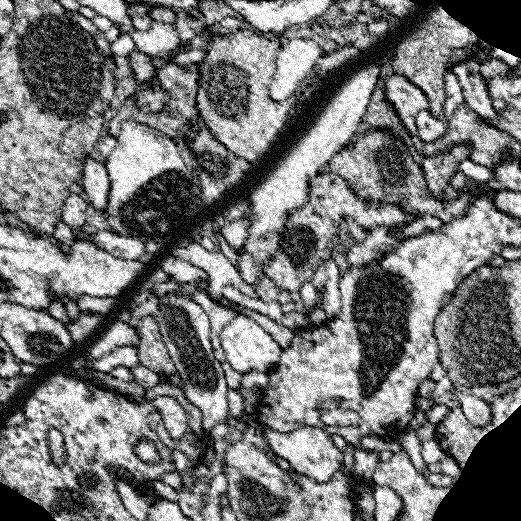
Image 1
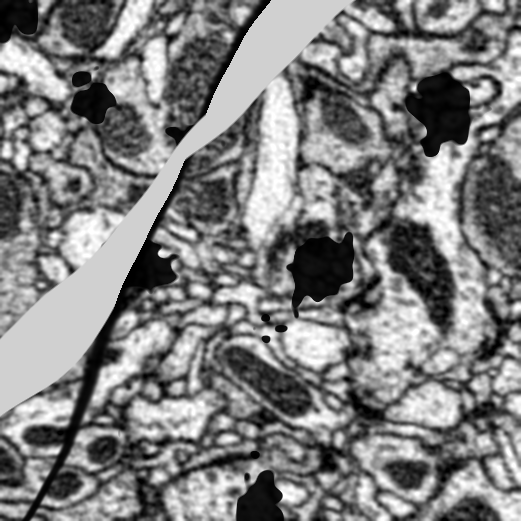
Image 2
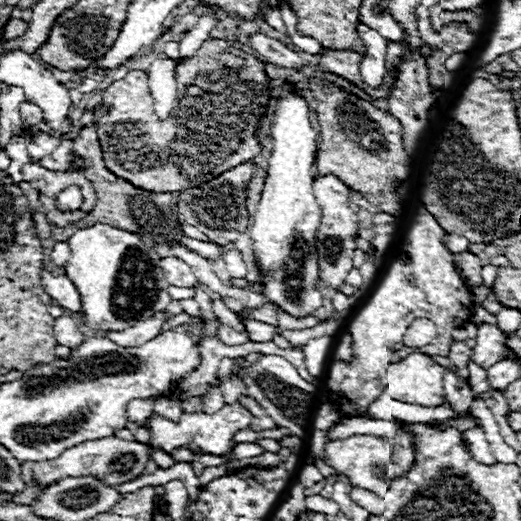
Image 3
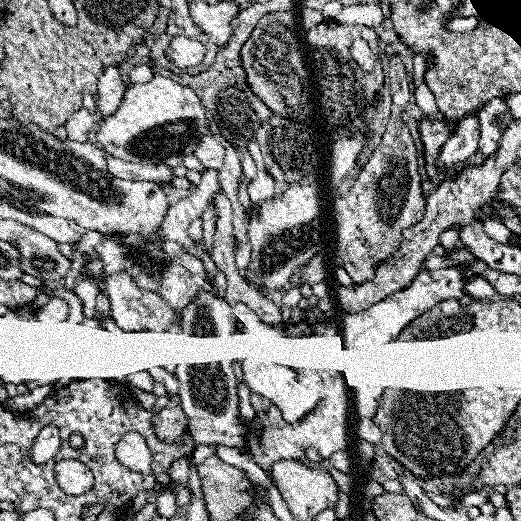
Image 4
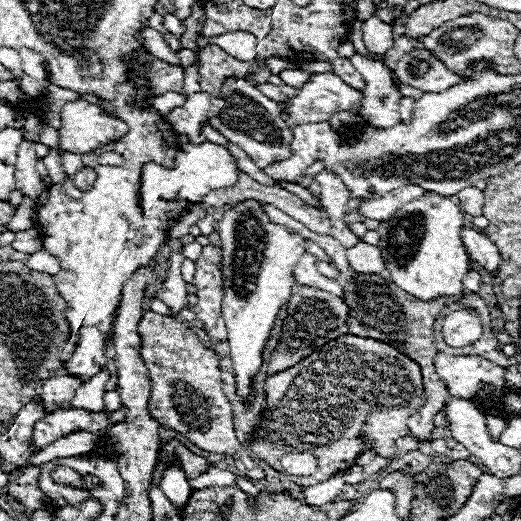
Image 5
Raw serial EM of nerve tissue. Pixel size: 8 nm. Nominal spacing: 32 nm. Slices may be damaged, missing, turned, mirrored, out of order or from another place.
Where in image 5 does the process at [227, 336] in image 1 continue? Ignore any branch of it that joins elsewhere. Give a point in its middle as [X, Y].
[187, 171]

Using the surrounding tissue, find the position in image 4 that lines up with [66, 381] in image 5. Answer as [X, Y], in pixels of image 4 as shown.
[467, 282]

